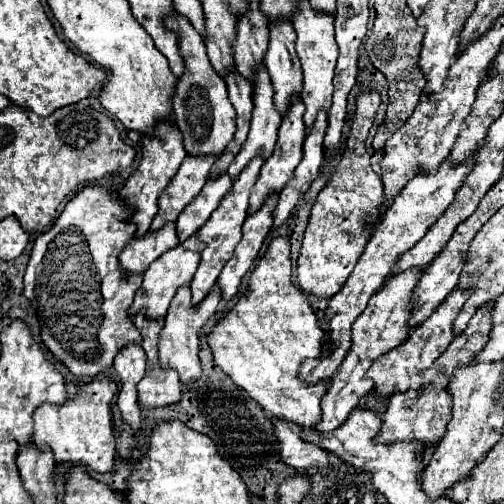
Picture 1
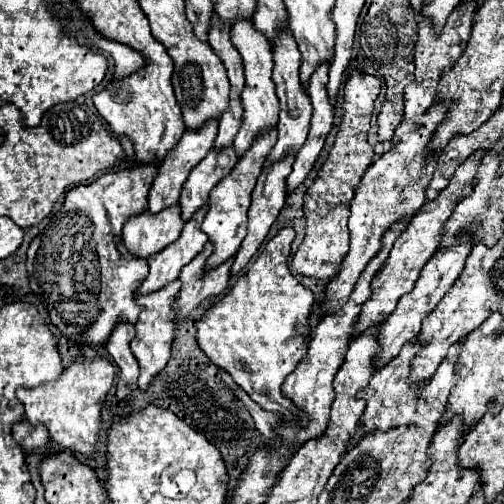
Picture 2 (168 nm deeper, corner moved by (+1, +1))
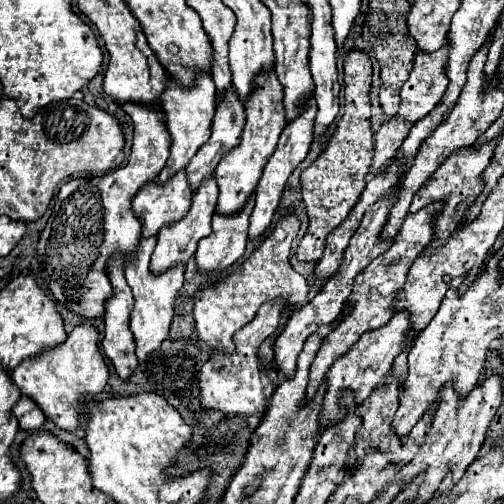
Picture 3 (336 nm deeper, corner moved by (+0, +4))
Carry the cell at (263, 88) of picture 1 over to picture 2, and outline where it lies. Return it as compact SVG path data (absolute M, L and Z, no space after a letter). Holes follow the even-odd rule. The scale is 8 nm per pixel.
M243 19L243 23L235 23L231 27L231 43L243 57L243 67L245 67L245 87L241 91L241 103L243 103L243 123L241 129L233 141L233 147L237 155L241 157L249 145L269 127L275 127L279 121L279 99L275 93L275 83L271 79L271 69L273 69L273 55L271 55L271 43L267 37L255 29L251 19Z

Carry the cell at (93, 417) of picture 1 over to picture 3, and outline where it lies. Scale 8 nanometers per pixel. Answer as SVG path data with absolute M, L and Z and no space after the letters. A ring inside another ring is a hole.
M90 324L76 326L68 338L54 350L24 360L14 372L12 380L18 390L34 400L44 416L66 432L76 432L80 426L80 406L104 390L108 382L108 366L98 348L98 332Z

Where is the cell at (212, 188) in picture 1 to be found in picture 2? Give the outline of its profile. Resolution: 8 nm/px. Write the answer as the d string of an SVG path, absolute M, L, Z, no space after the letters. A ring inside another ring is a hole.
M223 147L223 151L211 149L209 155L201 163L197 163L195 169L191 169L187 183L183 183L179 199L183 221L189 221L193 213L209 201L209 191L219 183L221 177L231 173L237 159L239 157L235 155L233 147Z

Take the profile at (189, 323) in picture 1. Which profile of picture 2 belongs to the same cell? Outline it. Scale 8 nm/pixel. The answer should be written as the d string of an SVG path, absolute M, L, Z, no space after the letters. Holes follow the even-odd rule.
M211 241L189 265L183 267L179 275L183 283L175 303L175 311L179 319L195 311L201 305L201 301L213 301L227 289L233 259L215 267L215 271L203 271L203 263L207 261L207 255L211 255Z

